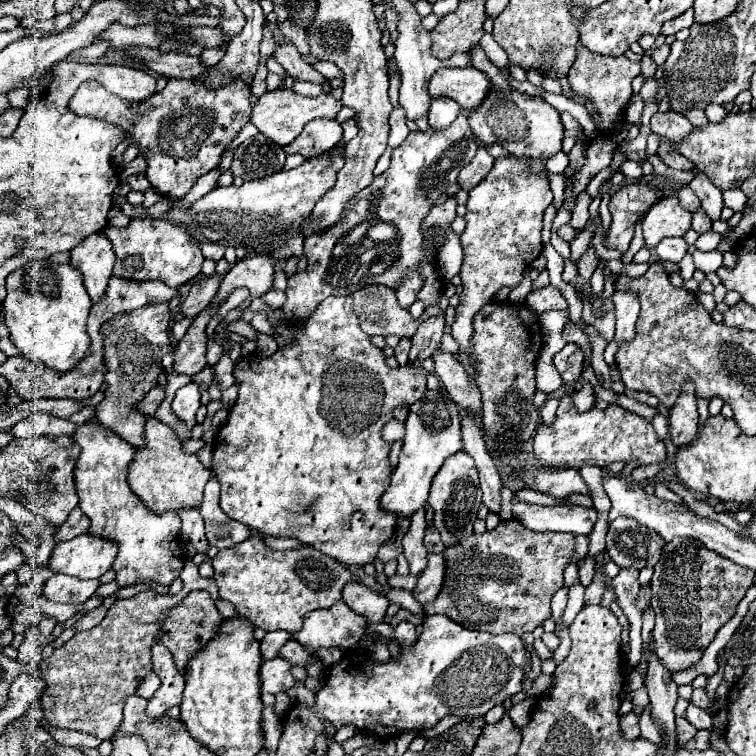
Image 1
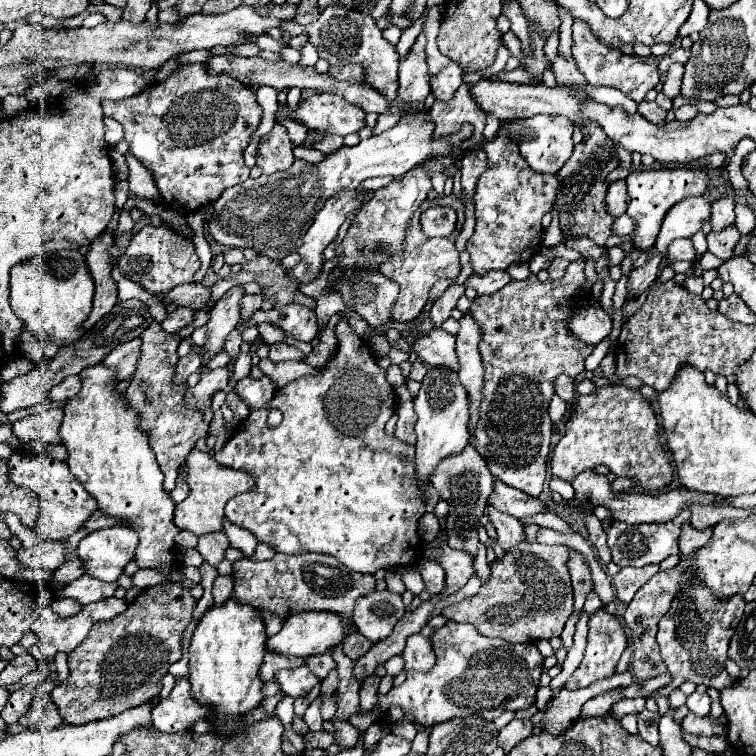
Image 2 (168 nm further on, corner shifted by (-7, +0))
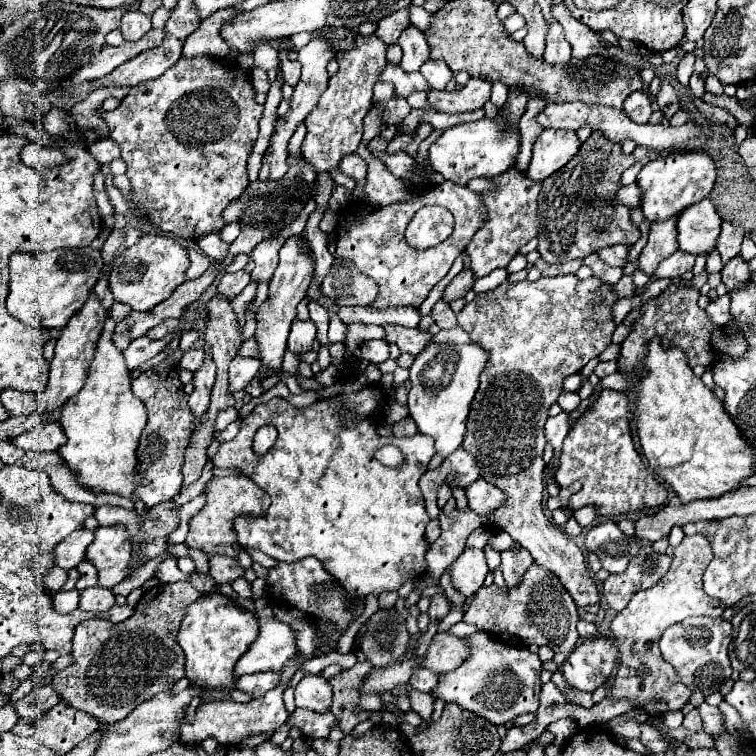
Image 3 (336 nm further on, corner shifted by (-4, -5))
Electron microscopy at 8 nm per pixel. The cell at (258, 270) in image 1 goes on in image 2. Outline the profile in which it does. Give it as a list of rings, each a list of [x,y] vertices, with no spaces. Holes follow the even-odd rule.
[[[235,286],[215,302],[207,322],[207,346],[205,346],[207,354],[217,354],[223,350],[225,338],[241,318],[243,296],[245,296],[243,286]]]

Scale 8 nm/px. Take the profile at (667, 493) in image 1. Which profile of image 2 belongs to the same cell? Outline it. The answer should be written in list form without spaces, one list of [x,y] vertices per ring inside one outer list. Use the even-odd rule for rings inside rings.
[[[701,504],[693,505],[689,508],[691,511],[690,524],[697,530],[703,530],[707,526],[715,526],[719,520],[725,518],[743,518],[747,516],[751,510],[737,510],[737,508],[717,508],[711,506],[701,506]]]

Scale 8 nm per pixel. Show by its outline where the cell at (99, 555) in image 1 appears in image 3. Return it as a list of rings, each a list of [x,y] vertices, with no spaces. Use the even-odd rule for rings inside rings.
[[[124,525],[98,527],[94,543],[86,549],[86,559],[98,569],[98,583],[112,589],[126,577],[132,537]]]

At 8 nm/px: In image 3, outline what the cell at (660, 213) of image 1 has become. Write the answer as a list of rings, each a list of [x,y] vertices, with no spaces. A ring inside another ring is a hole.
[[[704,199],[684,209],[678,217],[678,243],[686,253],[708,253],[716,247],[722,219],[714,205]]]

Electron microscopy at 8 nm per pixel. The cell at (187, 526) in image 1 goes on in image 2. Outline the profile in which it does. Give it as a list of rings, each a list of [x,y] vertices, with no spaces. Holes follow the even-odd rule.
[[[209,532],[199,536],[197,550],[205,562],[209,562],[211,566],[217,566],[223,560],[223,552],[227,546],[229,546],[229,540],[223,532]]]

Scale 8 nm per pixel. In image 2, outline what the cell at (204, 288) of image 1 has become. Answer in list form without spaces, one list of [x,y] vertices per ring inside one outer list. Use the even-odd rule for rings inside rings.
[[[177,308],[175,312],[171,312],[171,314],[163,320],[161,326],[163,326],[165,332],[177,332],[177,330],[181,330],[181,328],[185,328],[185,326],[189,326],[189,324],[193,322],[195,312],[197,312],[197,310],[193,310],[193,308]]]

